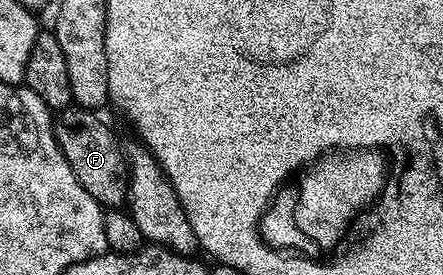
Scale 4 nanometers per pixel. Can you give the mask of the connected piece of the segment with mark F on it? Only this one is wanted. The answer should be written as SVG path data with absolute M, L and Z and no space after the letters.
M71 107L61 110L53 118L54 138L64 159L68 159L68 167L72 167L72 175L80 179L80 187L107 210L122 209L130 191L128 157L125 152L122 154L113 131L98 116L93 109Z

